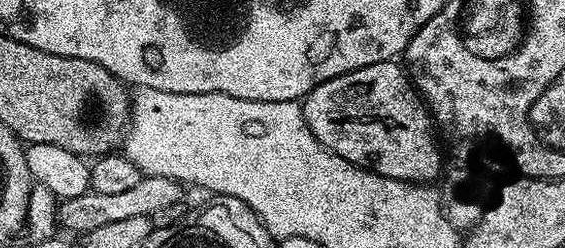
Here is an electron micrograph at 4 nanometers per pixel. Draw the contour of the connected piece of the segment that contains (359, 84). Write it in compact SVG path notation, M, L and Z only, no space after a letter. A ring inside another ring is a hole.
M396 60L380 61L379 63L371 63L362 69L356 69L350 73L339 75L335 79L331 79L327 83L319 83L319 87L315 87L303 98L301 110L305 116L307 127L311 131L311 135L315 135L315 139L319 139L319 143L323 143L323 147L327 147L331 151L335 151L337 157L347 159L351 163L355 163L364 169L370 169L372 173L383 175L387 179L399 179L400 181L411 181L414 183L422 183L421 181L433 181L437 176L440 178L441 173L441 153L437 150L437 141L439 145L439 137L435 132L435 122L421 96L417 92L408 72L400 64L397 66Z

